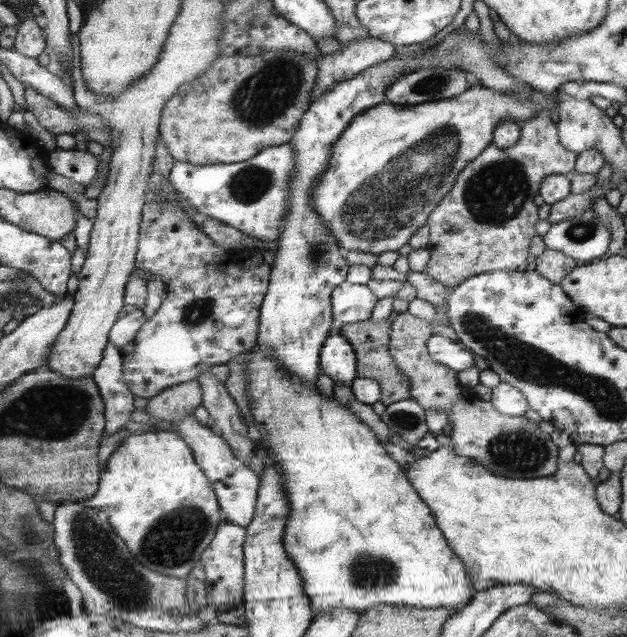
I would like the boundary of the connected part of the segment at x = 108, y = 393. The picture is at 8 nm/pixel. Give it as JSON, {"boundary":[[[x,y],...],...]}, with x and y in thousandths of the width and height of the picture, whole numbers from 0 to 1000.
{"boundary":[[[175,537],[169,543],[166,564],[150,582],[148,595],[167,626],[171,670],[167,686],[188,681],[195,672],[211,666],[214,651],[214,620],[198,598],[198,564],[193,549]]]}

